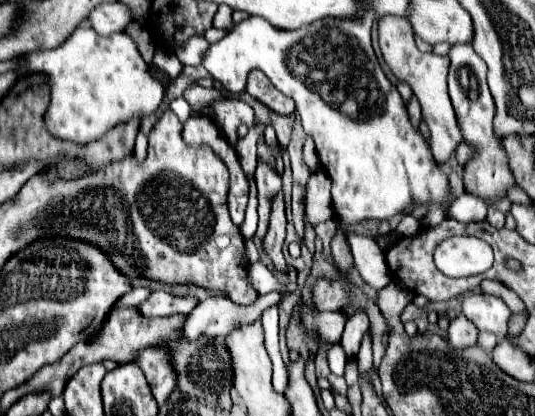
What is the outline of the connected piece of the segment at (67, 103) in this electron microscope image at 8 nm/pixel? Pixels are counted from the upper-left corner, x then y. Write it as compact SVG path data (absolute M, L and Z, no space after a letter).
M77 26L75 32L55 50L35 50L23 56L27 62L25 70L17 74L43 72L51 78L51 106L47 110L47 130L59 140L69 140L75 144L91 142L101 138L111 126L125 122L133 116L153 114L165 94L165 88L151 78L147 64L127 38L127 34L117 32L107 38L95 34L91 26Z

